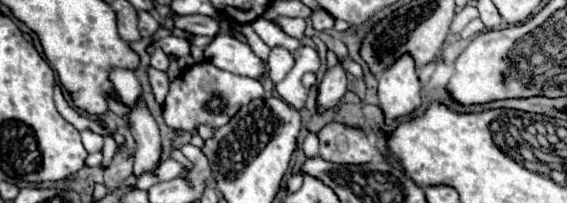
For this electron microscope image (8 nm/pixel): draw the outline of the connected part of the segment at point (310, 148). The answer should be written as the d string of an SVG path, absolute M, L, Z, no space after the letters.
M307 133L305 141L303 141L303 151L305 151L305 155L307 155L307 157L315 157L315 155L317 155L317 147L319 147L319 143L317 143L317 133Z

